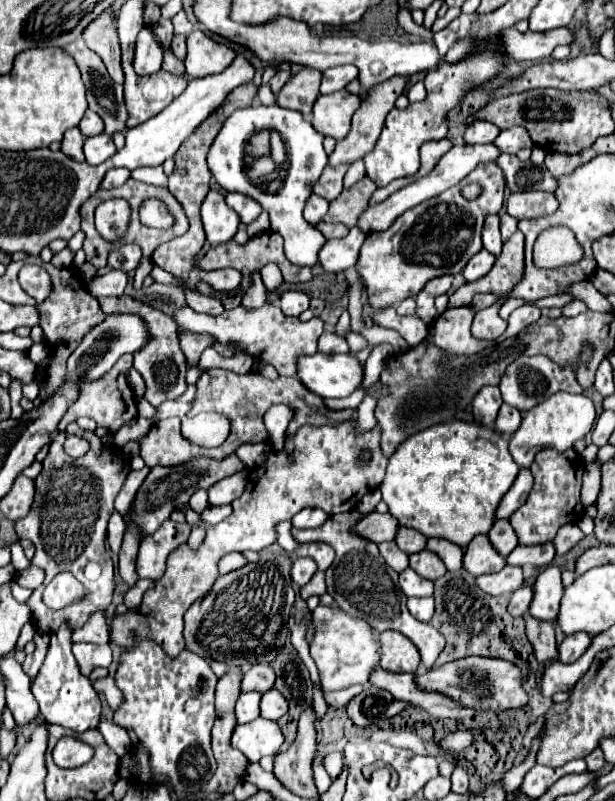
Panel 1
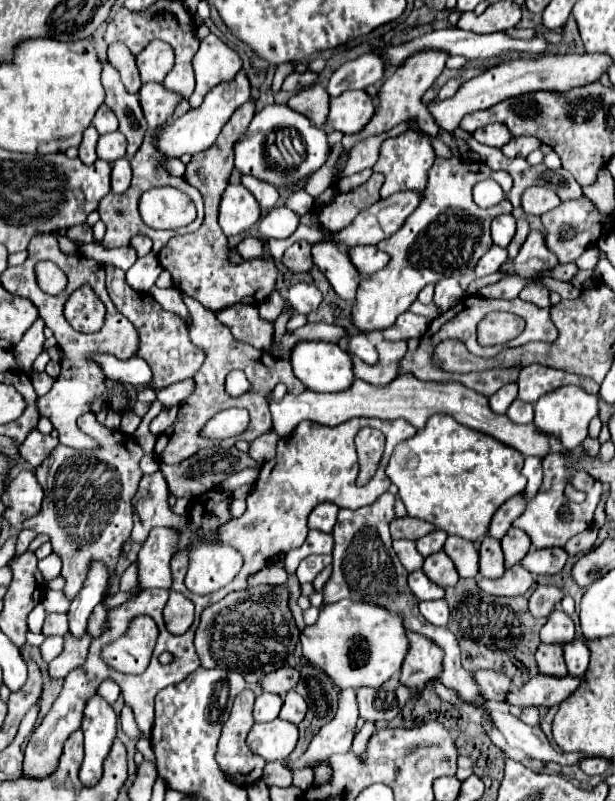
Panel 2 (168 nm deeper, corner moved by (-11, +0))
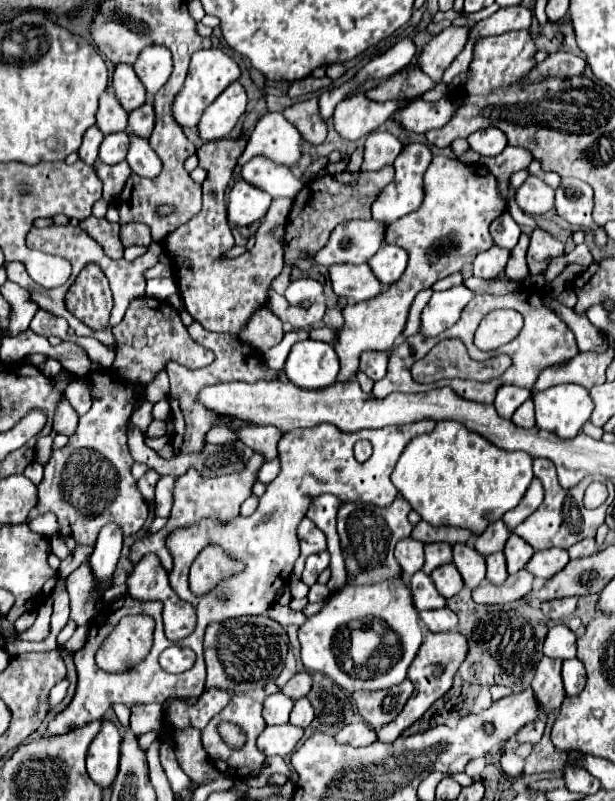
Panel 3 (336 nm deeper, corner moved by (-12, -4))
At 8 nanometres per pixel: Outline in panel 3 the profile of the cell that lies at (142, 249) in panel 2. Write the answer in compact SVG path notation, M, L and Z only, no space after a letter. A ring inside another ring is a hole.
M130 222L128 226L120 226L120 240L124 246L150 246L152 244L152 236L148 226L140 224L140 222Z

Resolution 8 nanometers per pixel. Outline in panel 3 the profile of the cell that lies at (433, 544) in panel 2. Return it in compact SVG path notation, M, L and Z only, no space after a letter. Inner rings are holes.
M436 542L436 544L426 544L426 562L424 562L424 572L430 574L434 568L450 564L452 562L452 546L446 542Z

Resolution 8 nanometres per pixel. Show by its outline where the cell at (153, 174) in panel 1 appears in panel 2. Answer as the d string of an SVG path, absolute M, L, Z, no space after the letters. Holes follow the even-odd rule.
M171 158L171 160L161 160L161 166L171 174L171 176L183 176L185 172L185 164L177 158Z

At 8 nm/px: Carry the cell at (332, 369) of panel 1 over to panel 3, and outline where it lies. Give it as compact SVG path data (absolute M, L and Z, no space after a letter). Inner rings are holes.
M312 338L296 342L284 366L288 380L308 390L334 384L338 370L340 366L334 348L326 342L316 342Z

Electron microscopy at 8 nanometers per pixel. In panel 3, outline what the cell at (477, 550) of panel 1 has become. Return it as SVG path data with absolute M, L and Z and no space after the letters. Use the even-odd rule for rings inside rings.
M494 552L490 556L486 556L486 566L488 566L488 572L486 572L486 580L490 580L492 584L504 584L506 580L506 560L504 560L504 554L502 552Z

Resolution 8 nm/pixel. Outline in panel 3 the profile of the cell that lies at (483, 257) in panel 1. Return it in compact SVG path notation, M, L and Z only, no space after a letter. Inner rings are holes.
M492 246L490 250L480 252L474 258L474 276L484 280L496 278L500 272L504 272L508 258L510 258L510 250L500 246Z

